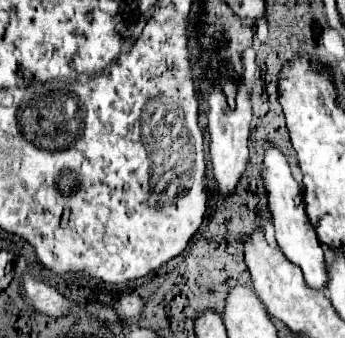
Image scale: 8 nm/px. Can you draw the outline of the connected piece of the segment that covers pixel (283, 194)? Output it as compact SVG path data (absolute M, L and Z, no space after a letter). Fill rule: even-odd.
M272 144L264 146L264 170L262 170L260 176L262 176L262 182L264 182L266 196L268 196L268 210L272 214L272 224L274 224L274 230L276 230L278 246L282 248L286 258L290 258L290 262L294 262L302 268L304 278L310 286L314 286L316 290L324 290L326 288L324 252L320 248L316 230L308 220L300 186L290 174L290 166L286 162L286 156Z

